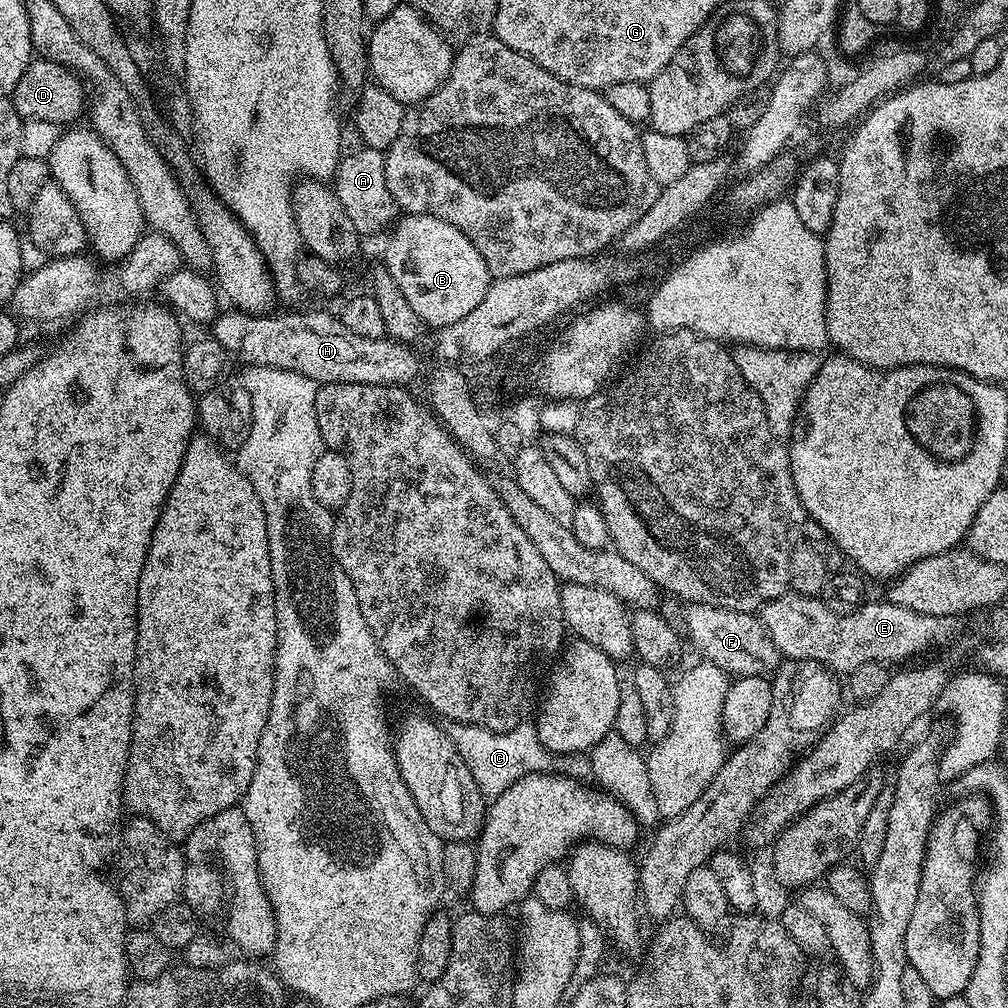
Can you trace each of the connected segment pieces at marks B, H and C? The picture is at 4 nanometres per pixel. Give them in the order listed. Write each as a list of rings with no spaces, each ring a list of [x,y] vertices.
[[[408,214],[403,219],[391,229],[392,237],[388,240],[388,249],[382,256],[382,263],[390,270],[394,282],[398,282],[398,290],[406,294],[406,302],[414,306],[414,314],[418,314],[425,325],[437,329],[458,322],[458,318],[470,314],[470,310],[482,302],[488,289],[490,277],[482,254],[478,254],[474,242],[470,242],[462,230],[450,226],[450,222],[442,222],[442,218]]]
[[[239,310],[221,311],[210,325],[211,339],[217,340],[228,351],[229,357],[236,359],[237,356],[245,360],[245,365],[297,372],[318,386],[338,382],[408,386],[420,372],[420,356],[412,349],[415,347],[411,343],[391,338],[361,338],[340,321],[339,315],[333,313],[332,316],[328,312],[284,312],[281,316],[276,315]]]
[[[535,723],[519,724],[509,732],[486,730],[477,724],[456,724],[453,729],[450,735],[456,743],[458,754],[462,754],[466,766],[470,766],[470,774],[474,774],[474,782],[478,782],[478,790],[485,801],[491,802],[498,799],[503,792],[510,790],[515,780],[520,780],[524,776],[552,773],[573,778],[592,776],[593,761],[587,755],[553,754],[544,748],[536,733]]]

